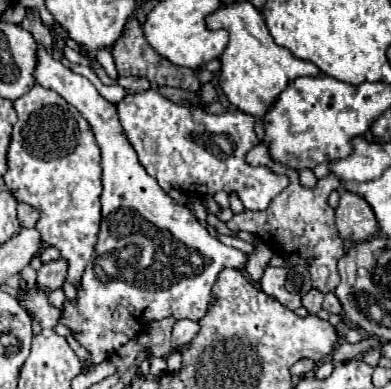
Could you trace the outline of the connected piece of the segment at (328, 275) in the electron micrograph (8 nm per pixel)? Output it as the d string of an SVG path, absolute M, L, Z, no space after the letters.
M258 144L254 146L248 156L246 162L250 166L266 166L270 168L274 174L284 174L288 176L290 184L288 188L284 188L264 212L246 212L246 222L248 224L232 224L226 222L226 226L232 232L252 232L256 234L272 252L276 254L300 254L300 256L314 256L314 262L308 266L310 276L312 276L312 284L316 290L320 290L322 294L334 292L336 286L340 284L340 274L338 274L338 260L346 254L344 250L344 240L340 238L338 230L336 230L336 218L334 218L334 210L328 206L328 196L332 190L340 190L340 178L336 174L328 174L326 178L318 180L316 188L304 188L300 186L298 180L298 172L288 170L280 164L274 164L268 158L268 150L266 146Z

